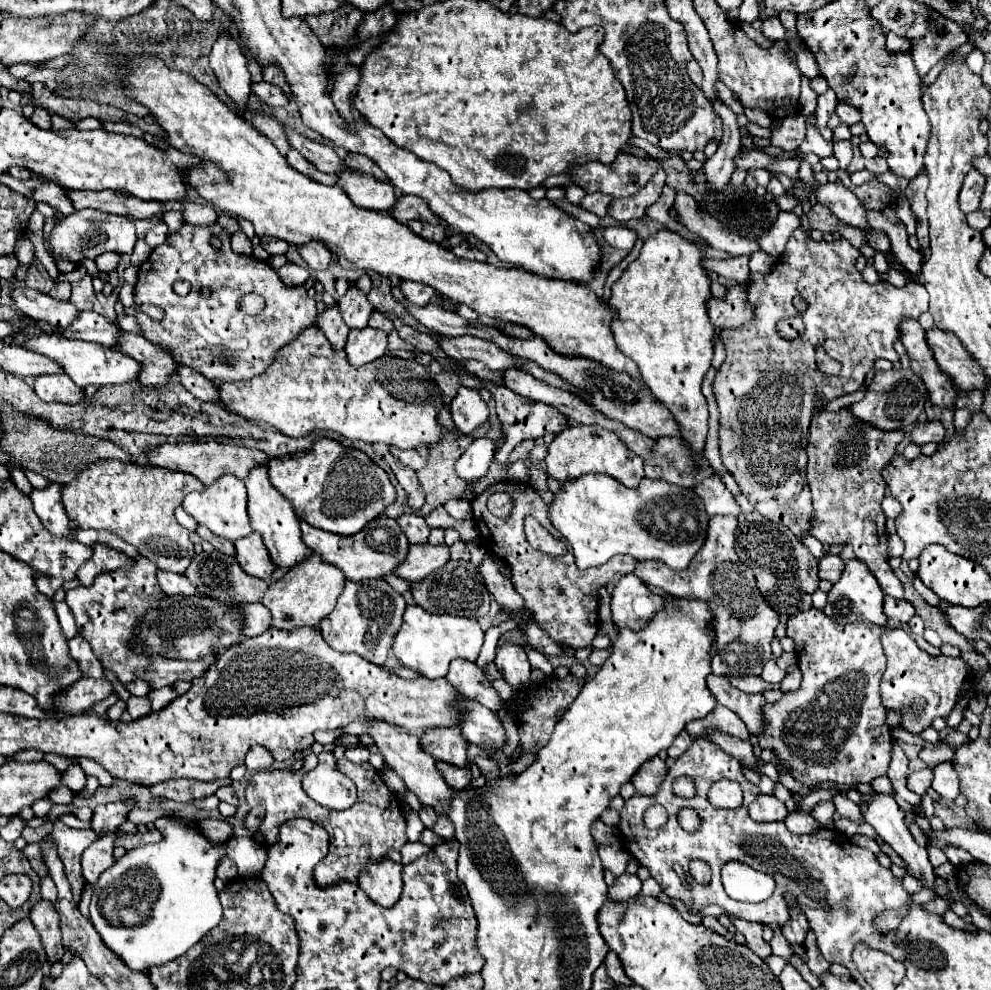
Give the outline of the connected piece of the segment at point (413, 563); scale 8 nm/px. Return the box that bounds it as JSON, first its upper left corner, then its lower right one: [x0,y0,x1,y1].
[395,544,451,582]

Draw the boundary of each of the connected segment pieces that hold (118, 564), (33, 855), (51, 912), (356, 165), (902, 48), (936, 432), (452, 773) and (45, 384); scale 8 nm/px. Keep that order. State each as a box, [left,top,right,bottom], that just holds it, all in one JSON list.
[[77,544,133,586],[22,842,48,878],[29,900,65,962],[345,154,387,180],[887,32,911,52],[911,422,945,444],[437,762,469,790],[35,374,83,404]]

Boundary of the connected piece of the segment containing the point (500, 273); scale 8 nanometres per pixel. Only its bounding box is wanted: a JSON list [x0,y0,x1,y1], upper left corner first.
[123,56,641,382]

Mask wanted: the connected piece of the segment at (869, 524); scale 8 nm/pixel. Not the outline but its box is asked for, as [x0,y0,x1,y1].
[807,410,903,598]

